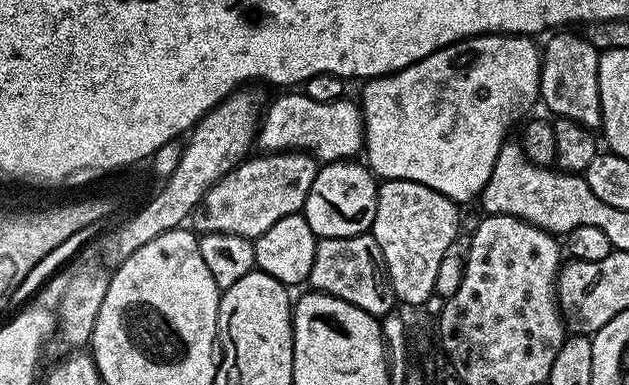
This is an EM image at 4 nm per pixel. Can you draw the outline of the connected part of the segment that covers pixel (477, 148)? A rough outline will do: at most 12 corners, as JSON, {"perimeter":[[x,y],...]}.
{"perimeter":[[479,34],[363,83],[366,165],[479,199],[539,45]]}

